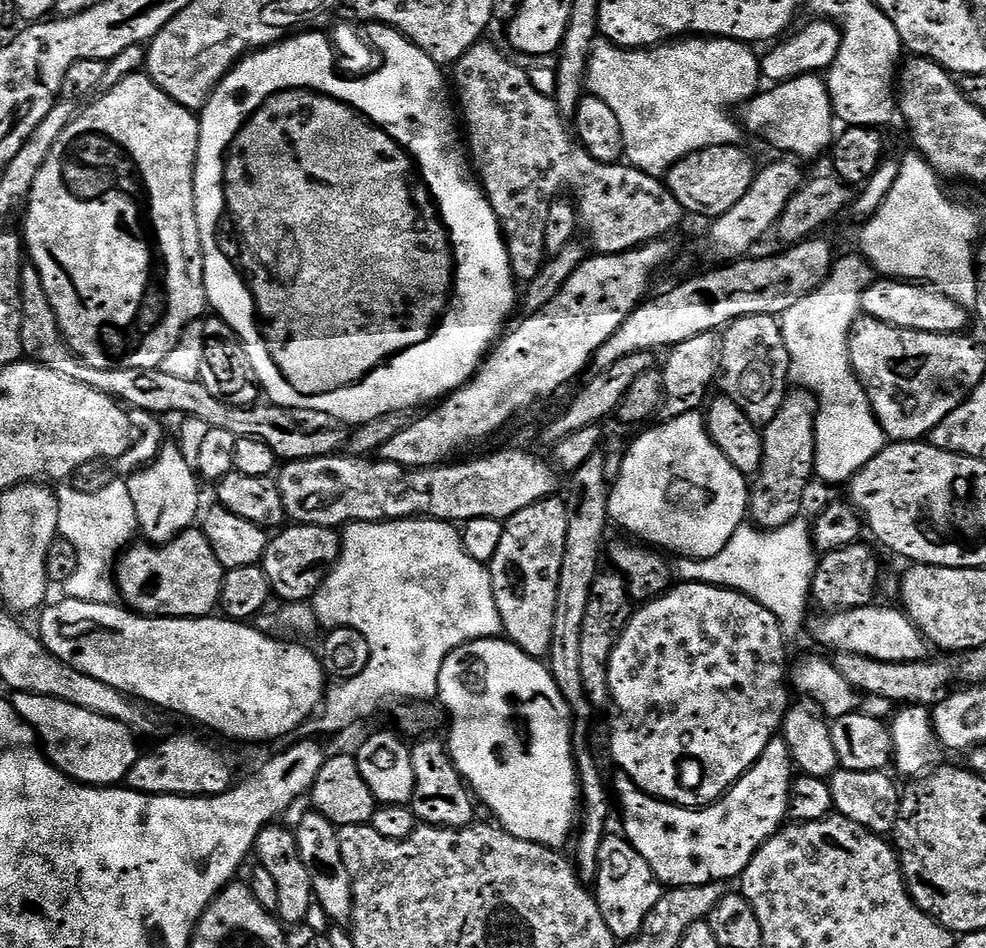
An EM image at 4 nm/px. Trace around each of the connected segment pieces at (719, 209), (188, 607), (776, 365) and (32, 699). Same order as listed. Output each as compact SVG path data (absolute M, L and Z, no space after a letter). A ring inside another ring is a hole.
M740 144L710 146L682 158L669 168L666 183L670 194L690 217L705 216L708 222L717 220L726 210L738 206L738 202L750 190L758 171L750 153Z
M196 526L180 536L175 536L168 544L153 546L148 542L136 542L119 557L114 568L114 584L124 595L123 603L131 611L141 616L210 616L217 611L220 602L220 591L224 585L226 569L220 565L218 558L206 534Z
M743 316L723 329L718 388L757 426L769 424L790 391L792 363L775 316Z
M12 692L10 703L17 714L32 725L42 751L52 765L78 784L119 785L127 781L130 766L134 766L142 754L141 749L136 749L137 733L114 718L82 710L82 706L74 706L70 702L29 692Z

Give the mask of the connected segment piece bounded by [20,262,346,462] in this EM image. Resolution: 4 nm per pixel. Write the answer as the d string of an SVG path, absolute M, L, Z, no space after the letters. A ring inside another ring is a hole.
M28 262L20 269L20 305L22 306L22 350L24 356L33 364L40 364L46 370L55 370L58 374L66 374L66 378L74 378L74 382L78 382L82 386L90 386L94 390L98 390L107 396L113 396L121 404L129 409L137 412L150 412L153 414L161 414L160 412L177 412L177 417L183 418L193 416L200 418L210 428L218 430L226 430L229 434L234 434L237 440L242 438L258 438L258 442L266 442L266 446L270 446L270 450L274 450L277 461L287 462L290 460L313 460L314 458L322 458L323 456L337 455L345 447L345 433L340 433L339 427L336 428L320 428L317 432L307 432L287 408L280 408L271 402L257 402L251 408L239 408L238 406L230 406L226 402L222 402L218 398L214 398L214 394L210 394L210 390L206 390L206 386L201 384L199 380L191 380L190 378L177 378L174 374L166 374L161 368L111 368L110 370L102 370L95 368L89 364L85 364L75 352L72 351L68 341L64 339L64 333L60 330L60 323L54 314L54 310L50 306L50 298L46 298L46 290L42 286L42 278L38 274L38 270L32 263Z

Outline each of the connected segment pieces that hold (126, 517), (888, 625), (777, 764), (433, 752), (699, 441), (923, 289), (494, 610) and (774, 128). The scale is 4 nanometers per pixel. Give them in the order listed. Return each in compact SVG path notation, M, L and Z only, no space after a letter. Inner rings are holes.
M123 479L112 480L93 492L83 492L80 488L71 488L71 483L64 482L55 489L58 502L58 532L70 546L78 553L78 570L74 570L74 578L62 585L62 592L69 600L89 600L95 604L111 604L114 600L114 584L109 579L118 557L133 543L137 535L138 525L136 511L134 510L134 498L130 498L130 490Z
M855 608L838 612L829 611L824 616L813 615L807 621L806 632L809 632L824 648L833 648L833 653L849 652L864 655L866 658L881 660L886 663L914 663L923 661L930 652L930 645L923 634L912 625L909 616L896 608Z
M773 738L762 750L762 754L752 763L749 772L745 772L736 784L733 784L714 804L699 810L682 808L666 800L658 800L648 796L630 777L617 775L616 781L611 781L610 788L620 799L620 816L624 819L623 835L629 844L650 862L650 870L660 879L661 885L668 888L682 886L698 886L699 884L714 884L717 882L735 881L746 870L755 852L769 840L774 833L780 831L789 819L788 803L790 790L794 779L792 755L783 738Z
M443 739L420 740L417 744L413 743L411 749L414 762L414 794L410 807L417 821L421 825L429 824L435 828L468 827L477 819L477 805L464 777L452 761L447 743Z
M699 411L664 420L657 428L642 433L625 454L620 473L614 476L608 493L608 519L615 527L617 524L633 532L637 536L633 537L645 545L655 546L665 553L677 552L677 557L689 560L705 560L718 554L718 550L734 538L734 530L745 523L749 512L749 481L730 462L730 458L718 450L708 433L705 417Z
M876 278L873 284L869 283L860 296L860 311L863 315L874 318L878 322L886 322L886 326L898 326L902 330L922 330L926 334L954 334L963 333L968 324L969 309L963 308L954 298L939 292L937 288L924 282L913 282L899 278Z
M389 518L386 520L379 520L377 524L374 522L358 522L357 524L347 525L343 529L342 535L340 537L340 560L336 565L330 570L330 574L322 582L322 586L316 591L315 596L312 597L311 601L312 612L316 615L317 621L321 625L325 624L325 629L331 630L333 628L353 628L358 630L358 634L362 634L362 638L366 638L366 642L370 642L370 662L366 662L366 670L362 670L362 674L358 674L358 678L350 678L349 680L343 682L336 682L327 689L324 703L322 705L322 711L309 718L309 720L302 726L298 726L295 730L294 736L297 741L306 740L309 738L321 738L320 736L332 736L335 732L344 732L347 728L352 728L355 726L359 720L368 720L372 715L375 714L376 708L383 706L387 700L433 700L435 701L438 696L438 674L442 670L442 662L446 662L446 658L452 651L456 648L462 647L463 644L468 644L472 640L491 640L493 638L499 637L501 635L502 629L500 626L500 615L498 614L498 606L494 602L494 594L492 593L492 574L491 571L485 565L478 563L474 558L470 558L470 554L466 554L464 549L464 537L462 535L461 529L457 527L455 523L449 522L447 520L429 520L427 518Z
M808 73L794 77L794 79L781 81L773 85L772 90L765 89L757 93L740 110L740 120L743 129L749 134L756 134L764 138L772 148L777 148L777 153L787 154L792 158L800 156L820 156L831 149L836 136L836 119L832 110L831 91L825 79L817 73Z

